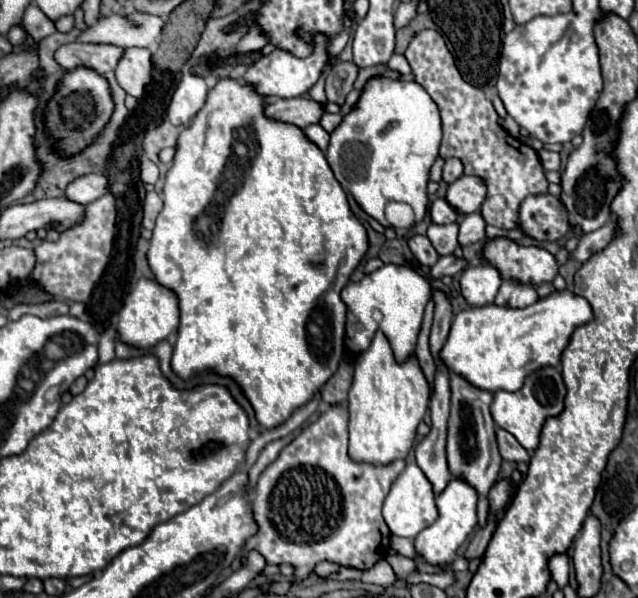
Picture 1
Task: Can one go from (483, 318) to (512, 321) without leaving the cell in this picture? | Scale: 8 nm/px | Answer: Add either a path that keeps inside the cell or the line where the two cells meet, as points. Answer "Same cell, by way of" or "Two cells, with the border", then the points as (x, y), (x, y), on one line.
Same cell, by way of (497, 326)

